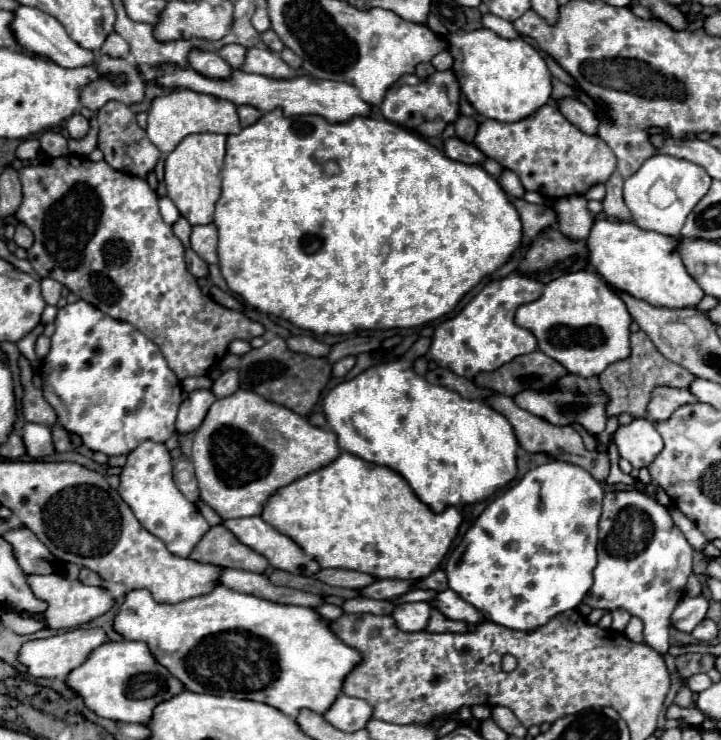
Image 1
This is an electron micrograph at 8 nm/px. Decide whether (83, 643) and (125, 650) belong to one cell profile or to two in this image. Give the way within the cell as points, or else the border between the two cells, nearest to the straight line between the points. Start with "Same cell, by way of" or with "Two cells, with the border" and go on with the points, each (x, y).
Two cells, with the border (66, 680), (67, 676), (76, 667), (83, 665), (100, 645), (109, 642)

